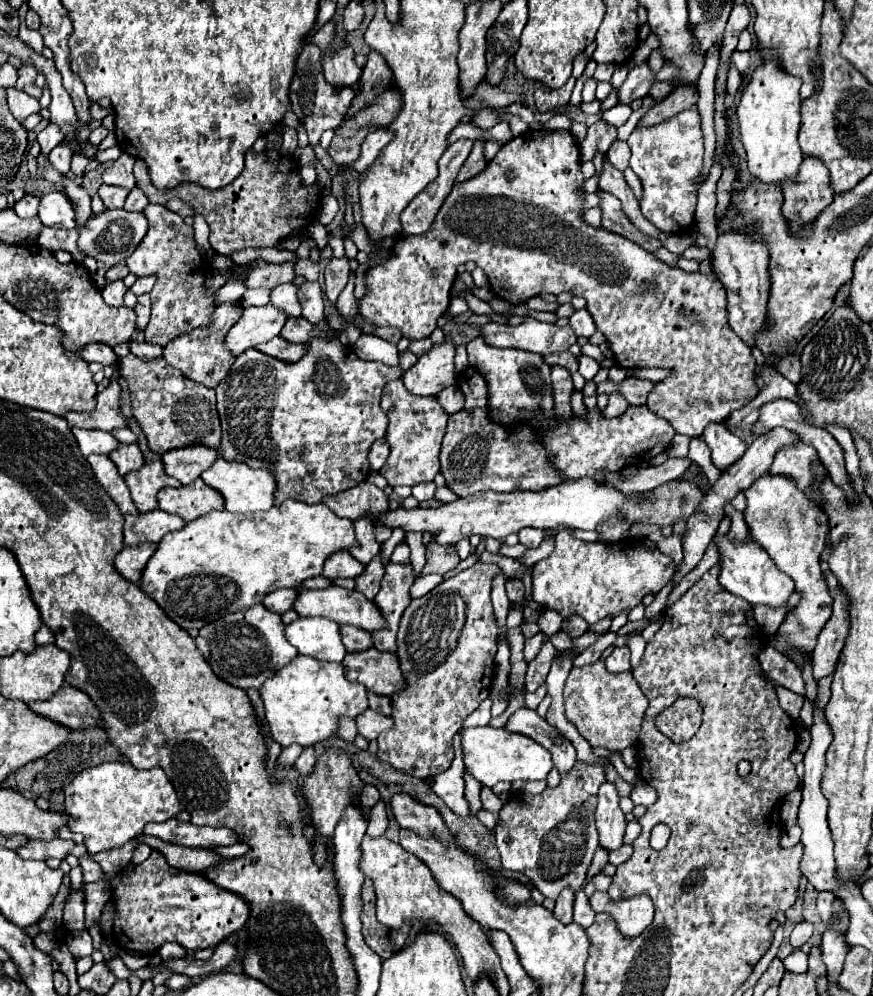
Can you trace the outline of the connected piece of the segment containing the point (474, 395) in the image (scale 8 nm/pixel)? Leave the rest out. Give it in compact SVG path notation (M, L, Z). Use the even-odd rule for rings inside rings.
M468 369L458 377L458 387L466 397L464 411L454 413L448 421L448 429L440 451L440 473L446 479L448 489L458 497L468 497L476 491L540 491L562 481L552 469L546 449L536 441L534 429L524 425L508 431L492 423L486 403L486 381L476 369Z

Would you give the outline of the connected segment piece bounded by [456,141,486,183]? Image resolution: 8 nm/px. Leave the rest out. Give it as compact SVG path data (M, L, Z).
M476 141L472 153L468 155L466 163L462 165L462 169L460 169L458 177L456 177L456 183L462 183L462 181L472 179L478 173L482 173L484 169L486 169L486 161L484 161L484 141Z

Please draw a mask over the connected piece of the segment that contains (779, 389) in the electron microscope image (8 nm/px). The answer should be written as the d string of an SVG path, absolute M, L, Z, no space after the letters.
M764 367L764 389L758 393L758 397L754 401L750 401L744 409L732 413L732 417L726 421L730 425L736 425L744 419L744 415L748 415L752 409L758 409L770 401L776 399L790 399L794 403L798 403L798 393L796 393L796 385L792 385L786 377L782 377L776 369L766 369Z

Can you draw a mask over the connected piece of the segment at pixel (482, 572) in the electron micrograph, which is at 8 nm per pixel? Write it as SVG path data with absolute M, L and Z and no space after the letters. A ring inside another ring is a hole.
M474 563L470 569L458 573L452 579L442 581L430 593L420 599L412 599L398 631L398 661L404 675L404 689L390 697L394 727L378 735L378 759L420 779L442 773L454 759L452 739L464 725L464 719L478 709L488 697L486 691L494 679L494 655L496 655L496 619L490 601L492 577L500 571L498 565Z

